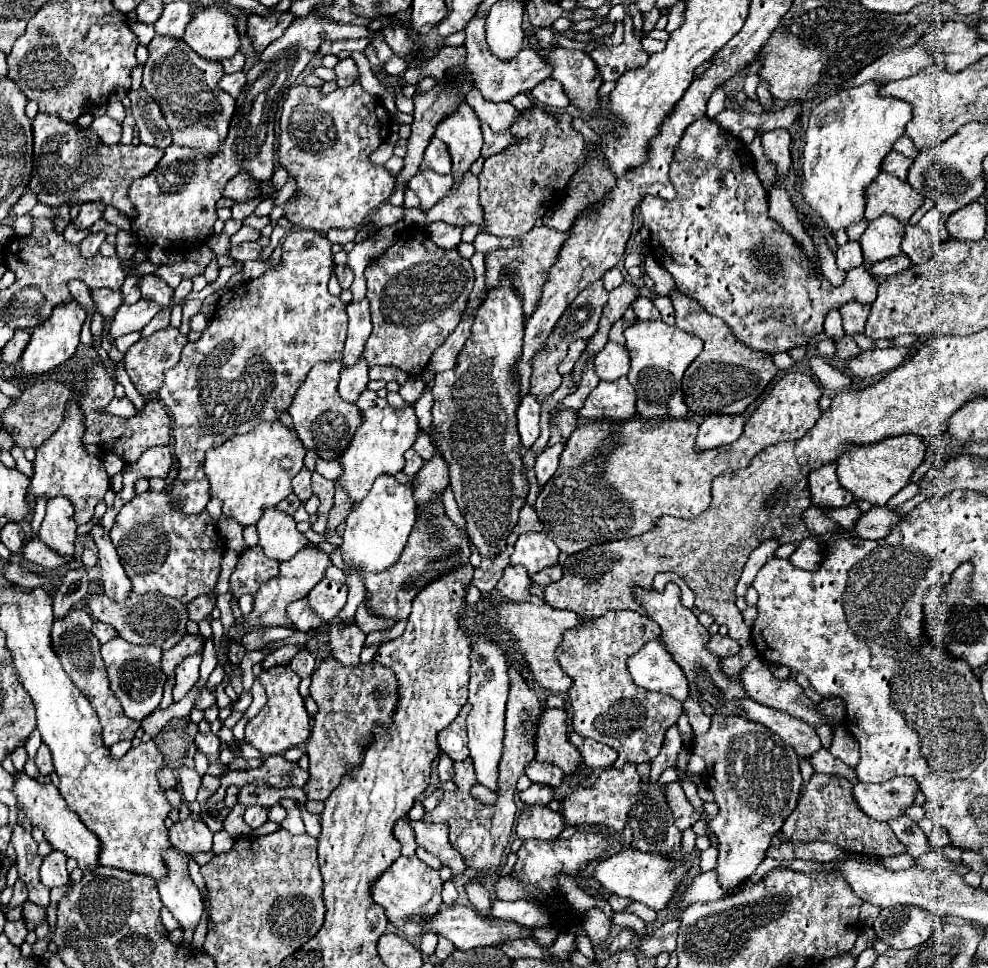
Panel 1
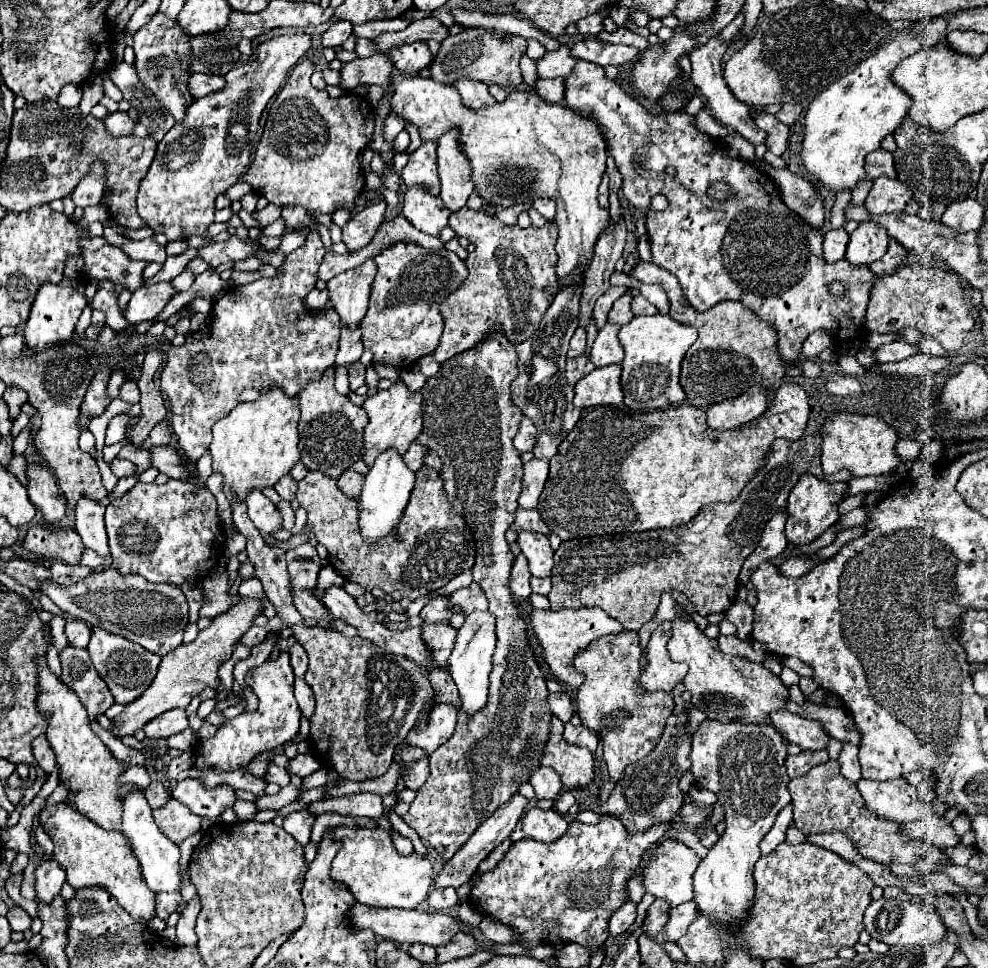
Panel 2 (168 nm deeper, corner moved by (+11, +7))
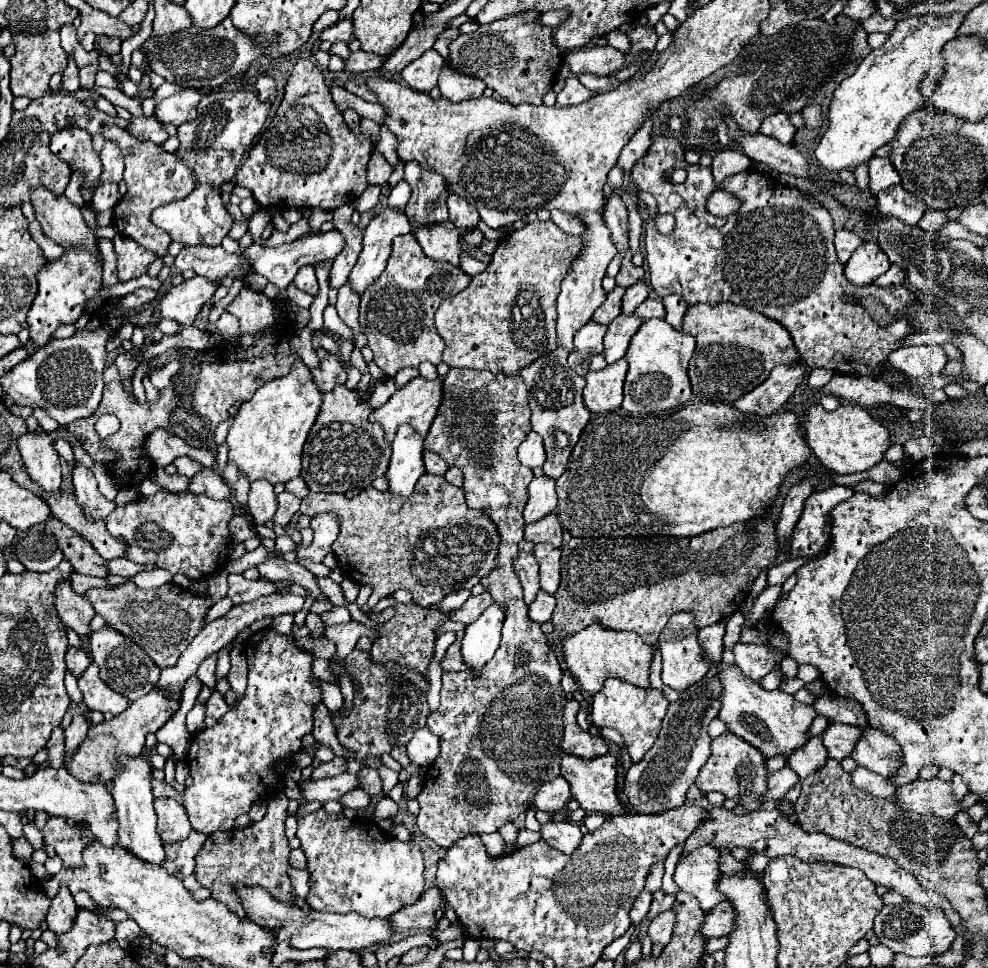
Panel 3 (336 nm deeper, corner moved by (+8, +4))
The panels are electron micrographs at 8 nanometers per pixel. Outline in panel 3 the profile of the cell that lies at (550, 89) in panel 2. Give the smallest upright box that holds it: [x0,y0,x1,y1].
[556,77,594,105]

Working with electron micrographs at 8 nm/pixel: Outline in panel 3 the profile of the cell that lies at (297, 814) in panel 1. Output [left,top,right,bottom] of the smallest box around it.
[296,809,424,919]

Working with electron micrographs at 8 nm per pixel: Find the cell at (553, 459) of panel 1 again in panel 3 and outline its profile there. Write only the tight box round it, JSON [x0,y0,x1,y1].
[524,477,556,523]

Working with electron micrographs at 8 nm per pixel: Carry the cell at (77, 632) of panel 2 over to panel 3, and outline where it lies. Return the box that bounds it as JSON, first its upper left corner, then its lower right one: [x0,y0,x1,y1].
[66,647,90,677]

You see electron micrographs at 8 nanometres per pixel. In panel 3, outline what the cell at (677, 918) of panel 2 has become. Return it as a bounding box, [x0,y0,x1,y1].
[700,901,734,937]

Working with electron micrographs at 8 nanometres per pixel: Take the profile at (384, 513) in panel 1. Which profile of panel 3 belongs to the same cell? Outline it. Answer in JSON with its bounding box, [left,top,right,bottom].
[386,425,424,497]

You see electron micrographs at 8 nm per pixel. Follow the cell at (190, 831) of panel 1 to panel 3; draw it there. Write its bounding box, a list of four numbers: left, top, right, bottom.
[154,797,192,843]

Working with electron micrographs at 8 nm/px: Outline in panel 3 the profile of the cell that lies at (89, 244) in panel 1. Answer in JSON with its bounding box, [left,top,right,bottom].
[90,183,120,213]

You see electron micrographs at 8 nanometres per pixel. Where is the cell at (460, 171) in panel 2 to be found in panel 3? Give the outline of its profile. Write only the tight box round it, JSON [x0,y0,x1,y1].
[448,193,480,229]

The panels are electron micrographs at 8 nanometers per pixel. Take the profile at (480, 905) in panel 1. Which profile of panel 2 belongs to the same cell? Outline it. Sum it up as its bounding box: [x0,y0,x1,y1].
[435,794,527,888]

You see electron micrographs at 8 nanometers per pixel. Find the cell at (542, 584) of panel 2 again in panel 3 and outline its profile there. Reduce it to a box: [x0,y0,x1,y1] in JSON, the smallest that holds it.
[530,591,556,623]

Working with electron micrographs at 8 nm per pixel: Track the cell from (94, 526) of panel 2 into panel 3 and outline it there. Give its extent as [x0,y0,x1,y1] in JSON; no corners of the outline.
[72,465,116,519]

